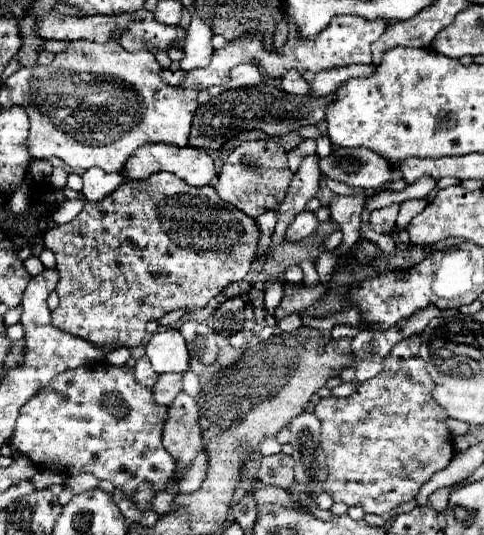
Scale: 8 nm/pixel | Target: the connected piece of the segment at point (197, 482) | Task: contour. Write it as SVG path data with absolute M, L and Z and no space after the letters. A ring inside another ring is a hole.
M201 452L197 460L193 460L193 464L177 478L177 490L181 494L195 492L201 486L201 480L205 478L205 470L207 470L207 454Z

